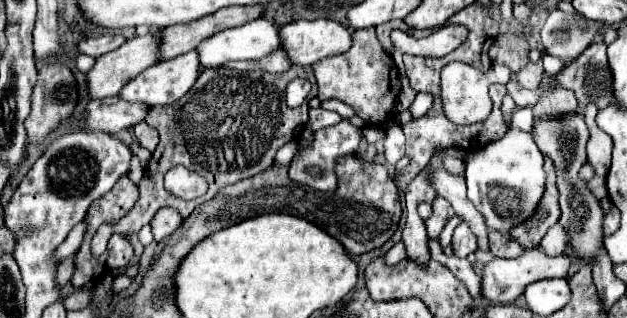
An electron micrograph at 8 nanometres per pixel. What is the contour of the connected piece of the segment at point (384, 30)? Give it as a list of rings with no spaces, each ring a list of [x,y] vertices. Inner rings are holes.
[[[398,20],[398,22],[387,22],[383,23],[379,26],[377,26],[376,29],[376,35],[378,40],[381,42],[381,45],[383,46],[383,49],[388,52],[389,54],[392,54],[393,52],[393,45],[390,40],[390,33],[392,29],[395,28],[395,26],[402,26],[403,21]]]

